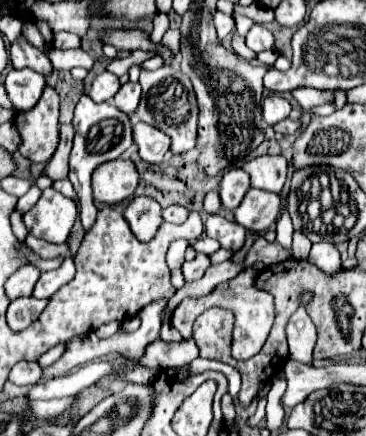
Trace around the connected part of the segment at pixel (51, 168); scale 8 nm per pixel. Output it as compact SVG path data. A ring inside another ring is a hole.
M62 124L58 150L54 152L54 156L46 164L46 170L42 172L43 175L50 176L52 180L64 180L68 176L68 156L72 150L72 136L74 136L72 124Z

